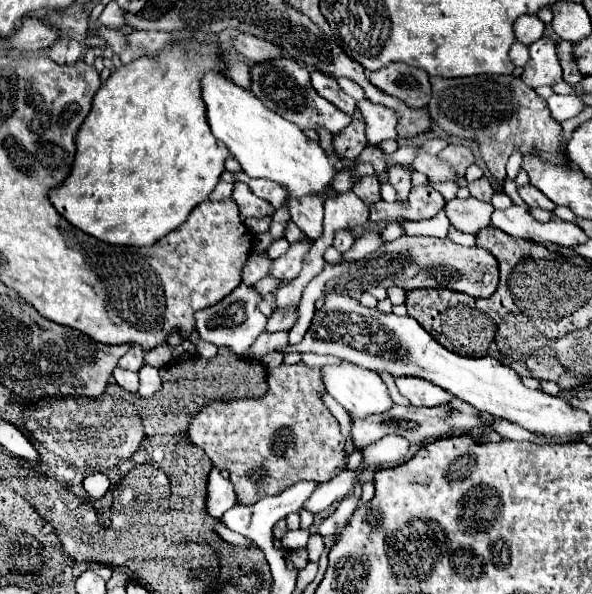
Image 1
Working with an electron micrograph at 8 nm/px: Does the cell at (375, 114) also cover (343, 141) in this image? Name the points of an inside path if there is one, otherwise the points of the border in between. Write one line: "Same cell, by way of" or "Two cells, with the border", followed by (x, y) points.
Two cells, with the border (357, 109), (361, 111), (361, 115), (363, 115), (363, 117), (365, 118), (366, 138), (368, 143)

